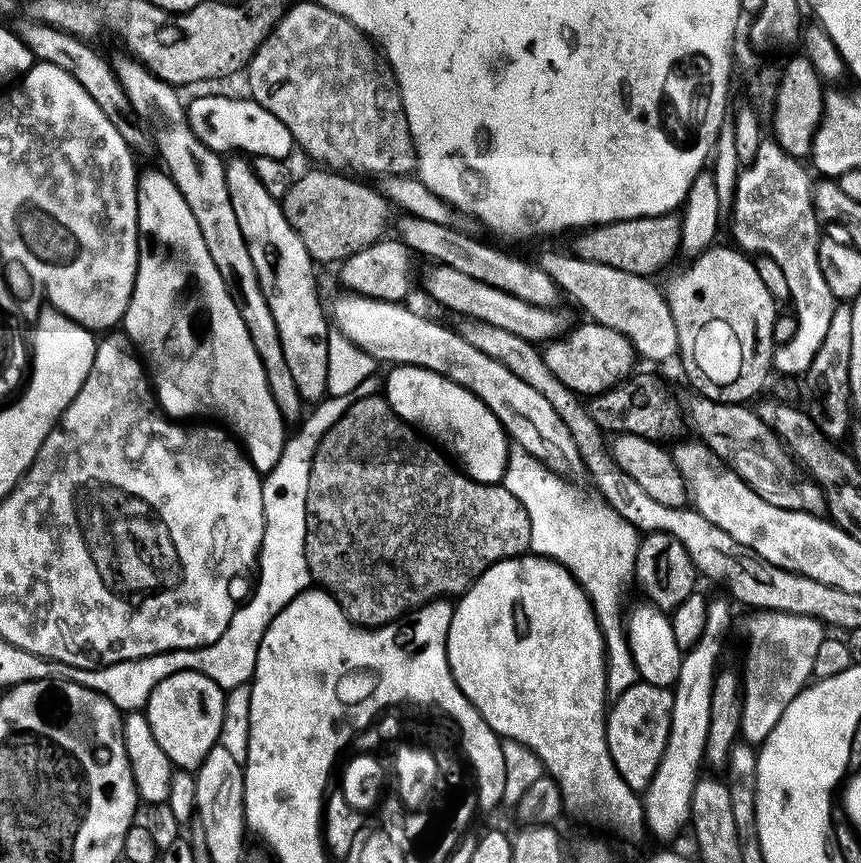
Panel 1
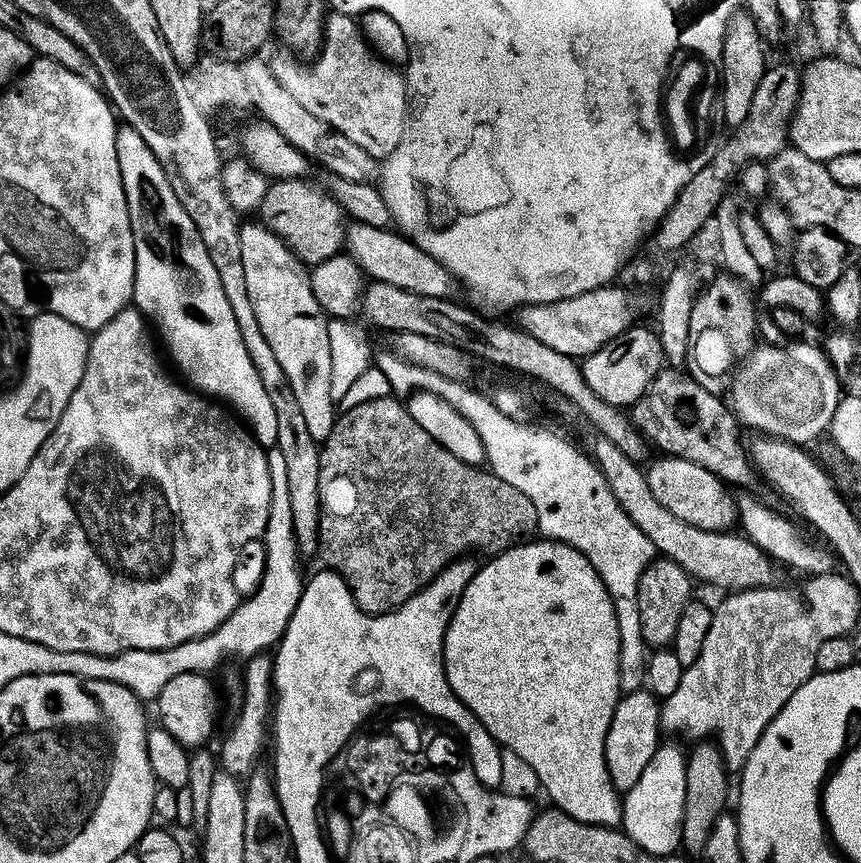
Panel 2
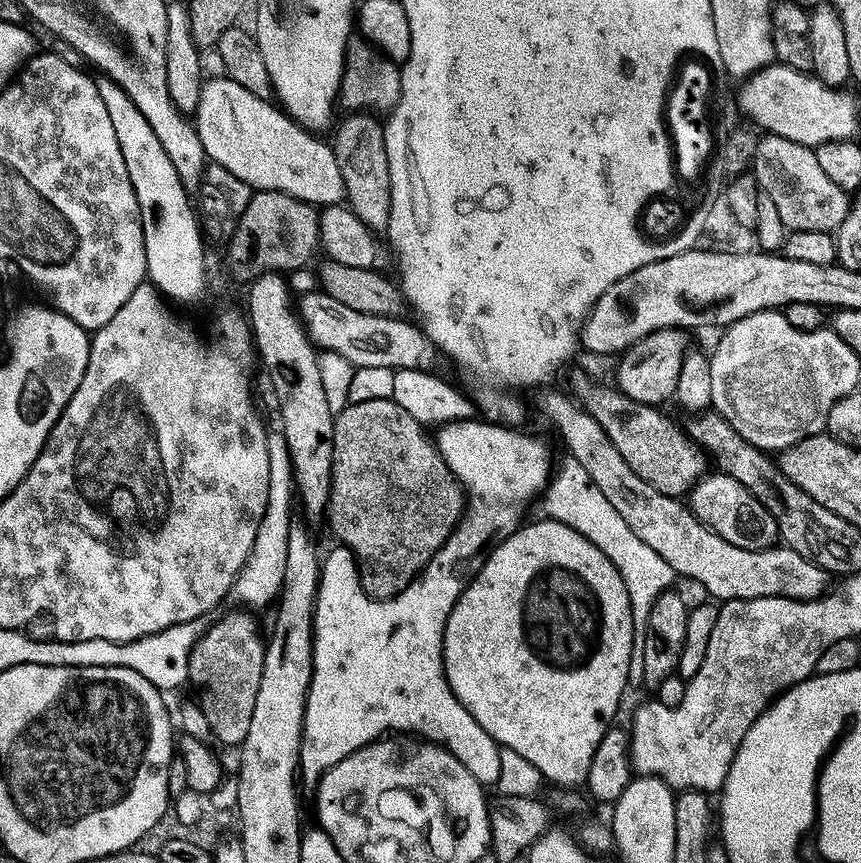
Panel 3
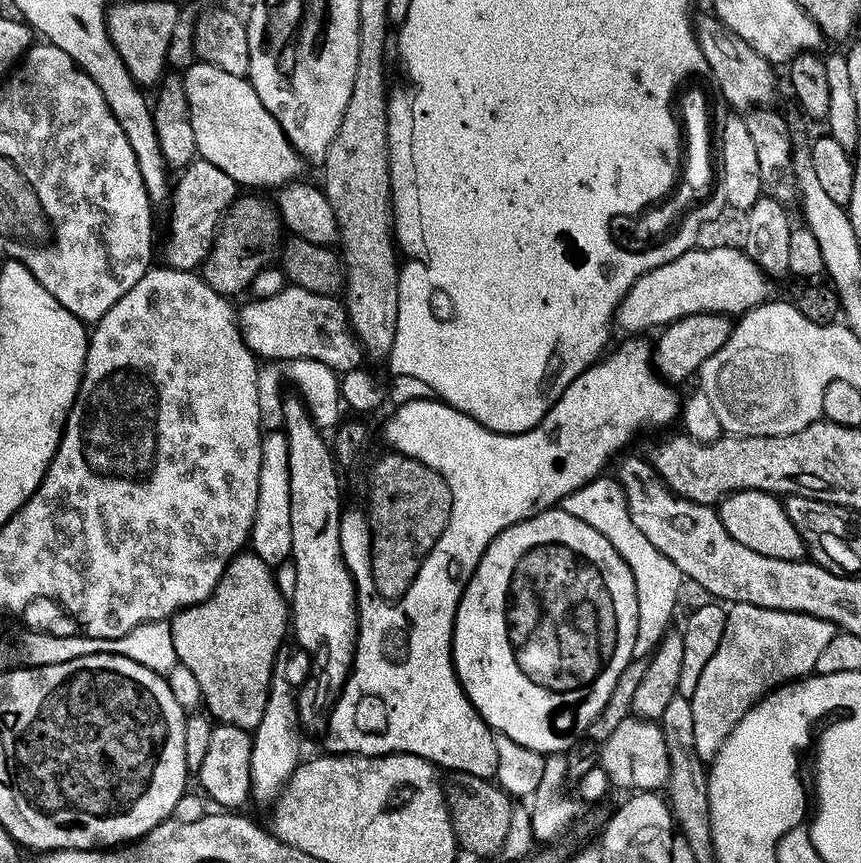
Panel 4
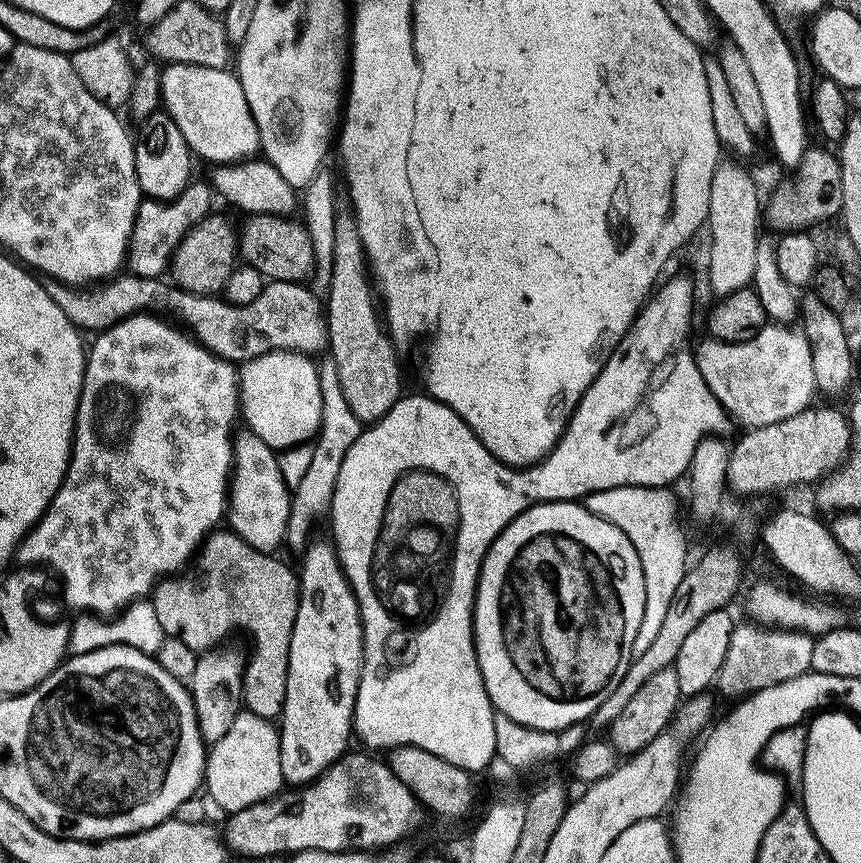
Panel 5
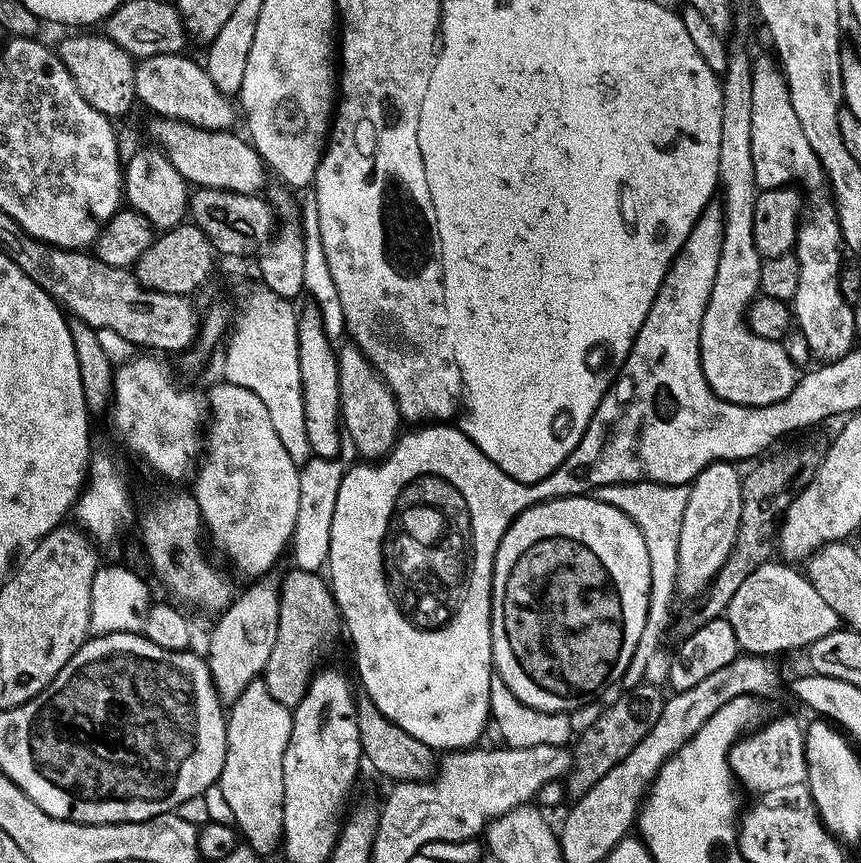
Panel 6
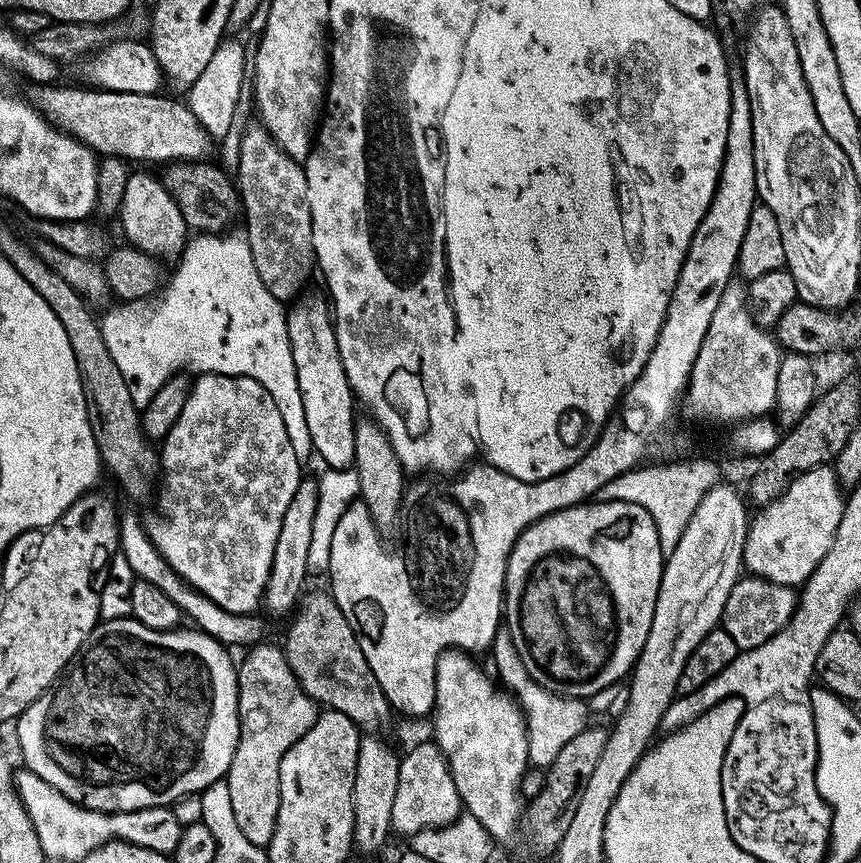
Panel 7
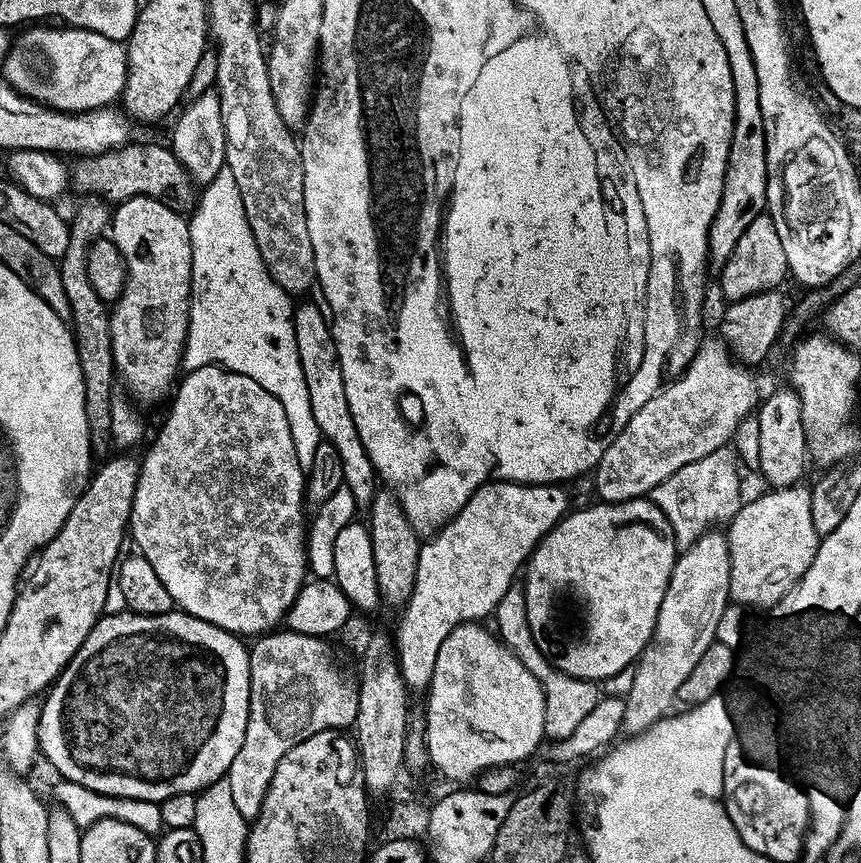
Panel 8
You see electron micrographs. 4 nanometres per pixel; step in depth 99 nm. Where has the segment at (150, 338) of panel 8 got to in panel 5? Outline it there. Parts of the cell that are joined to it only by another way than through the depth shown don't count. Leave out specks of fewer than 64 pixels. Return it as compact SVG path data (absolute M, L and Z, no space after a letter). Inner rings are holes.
M156 110L143 121L144 129L140 137L135 137L136 153L134 166L138 174L141 193L145 197L159 201L171 201L182 194L193 179L192 160L194 154L188 149L186 138L182 138L182 130L163 110Z

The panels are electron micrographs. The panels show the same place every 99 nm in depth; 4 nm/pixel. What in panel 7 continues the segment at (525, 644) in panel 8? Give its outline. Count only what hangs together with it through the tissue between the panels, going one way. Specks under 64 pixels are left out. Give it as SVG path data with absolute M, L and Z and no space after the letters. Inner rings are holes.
M501 626L492 639L490 657L496 663L495 675L499 683L514 697L517 704L520 705L524 721L528 727L528 758L535 767L547 769L548 765L558 758L562 746L574 738L583 728L589 727L588 708L583 699L573 698L570 696L561 696L542 687L526 670L514 642L510 638L507 627Z

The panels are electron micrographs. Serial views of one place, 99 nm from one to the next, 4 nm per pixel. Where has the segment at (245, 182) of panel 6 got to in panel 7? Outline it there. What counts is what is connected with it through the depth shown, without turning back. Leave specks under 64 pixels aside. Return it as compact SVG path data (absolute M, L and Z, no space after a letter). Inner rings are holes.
M95 86L84 88L44 88L40 92L40 113L56 127L69 132L101 157L120 156L127 162L149 160L167 165L185 160L203 161L210 137L194 118L183 99L171 100L165 94L105 92Z

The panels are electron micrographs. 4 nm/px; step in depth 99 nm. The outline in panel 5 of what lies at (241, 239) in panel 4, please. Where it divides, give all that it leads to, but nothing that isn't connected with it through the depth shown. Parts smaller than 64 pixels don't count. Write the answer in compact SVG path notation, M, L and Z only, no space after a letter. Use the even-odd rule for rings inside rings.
M209 214L198 221L182 238L172 255L170 272L176 275L175 283L185 292L199 296L223 293L227 280L238 267L238 228L224 216Z

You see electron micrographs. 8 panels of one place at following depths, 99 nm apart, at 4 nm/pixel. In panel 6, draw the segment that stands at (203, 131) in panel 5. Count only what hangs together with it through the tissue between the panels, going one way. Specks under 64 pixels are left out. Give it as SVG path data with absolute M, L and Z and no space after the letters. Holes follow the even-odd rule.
M166 53L161 56L146 57L135 65L135 99L165 120L181 120L196 128L228 130L232 125L232 104L225 93L210 82L207 71L200 68L188 54Z

